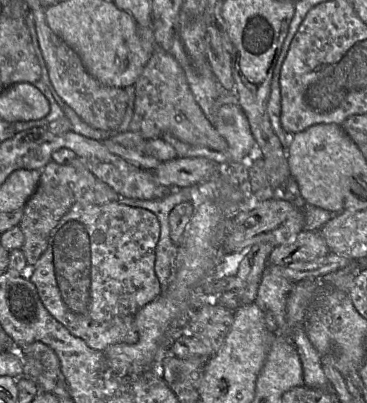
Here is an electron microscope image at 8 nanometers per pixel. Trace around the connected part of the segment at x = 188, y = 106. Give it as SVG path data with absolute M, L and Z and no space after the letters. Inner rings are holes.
M156 46L134 84L135 101L129 130L146 140L170 133L180 141L218 152L227 150L227 143L207 120L190 90L184 69L167 51Z

